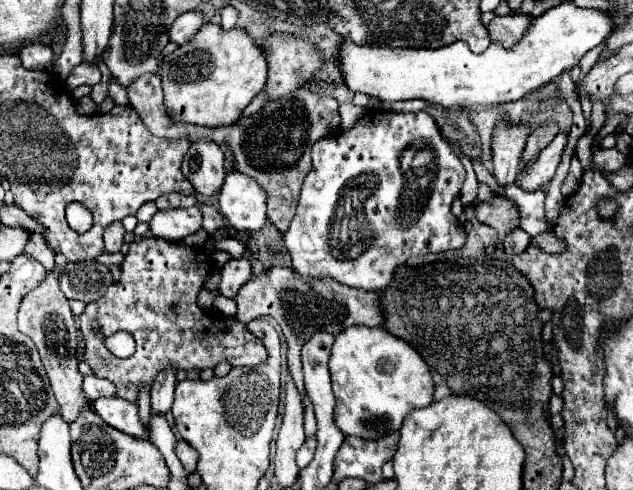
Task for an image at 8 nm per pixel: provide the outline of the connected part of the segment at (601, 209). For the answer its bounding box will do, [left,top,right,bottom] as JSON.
[597,199,617,219]

